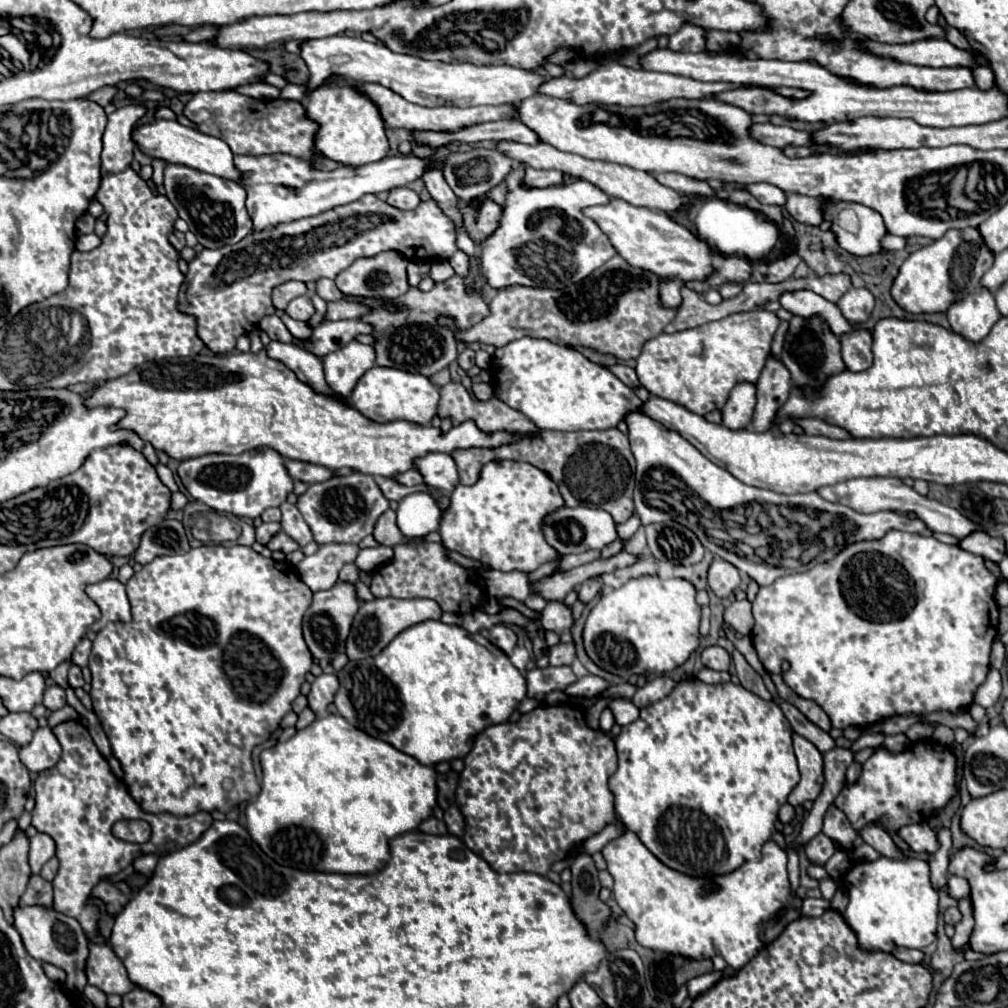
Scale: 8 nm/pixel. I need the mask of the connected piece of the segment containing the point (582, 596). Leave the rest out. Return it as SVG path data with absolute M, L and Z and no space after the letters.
M593 577L593 579L587 579L583 585L579 585L579 589L577 589L577 595L579 595L579 601L583 601L583 603L589 603L597 593L599 593L599 589L601 589L601 581L597 579L597 577Z

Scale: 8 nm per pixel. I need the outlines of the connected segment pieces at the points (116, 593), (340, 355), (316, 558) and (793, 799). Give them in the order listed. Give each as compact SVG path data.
M105 579L95 585L87 585L87 595L99 605L101 619L93 623L93 631L101 631L107 623L131 621L131 605L125 593L125 585L117 579Z
M351 341L335 353L323 357L325 379L329 387L339 395L349 395L359 377L375 365L375 351L371 345Z
M327 543L321 545L317 553L305 557L301 563L297 563L297 573L301 581L311 591L329 589L337 583L339 569L345 563L353 563L357 559L359 545L339 545L339 543Z
M793 735L793 745L795 745L795 755L801 771L801 781L799 785L791 791L789 803L791 805L801 805L803 801L815 801L825 785L825 775L823 775L823 759L821 753L813 743L807 739Z

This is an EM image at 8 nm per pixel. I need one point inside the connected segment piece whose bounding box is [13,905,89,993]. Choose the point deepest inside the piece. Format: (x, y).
(50, 936)

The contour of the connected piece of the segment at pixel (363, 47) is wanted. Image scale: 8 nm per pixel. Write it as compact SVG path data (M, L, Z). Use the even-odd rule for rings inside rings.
M333 35L325 39L313 39L303 45L301 57L309 67L309 83L305 99L309 99L311 89L319 89L327 77L343 77L355 83L379 83L403 99L437 107L437 105L455 105L455 107L473 107L473 105L505 105L517 103L521 99L533 97L539 93L539 81L543 75L533 71L515 69L509 65L473 65L473 63L441 63L425 61L411 55L399 55L387 49L381 43L367 43L359 35Z

